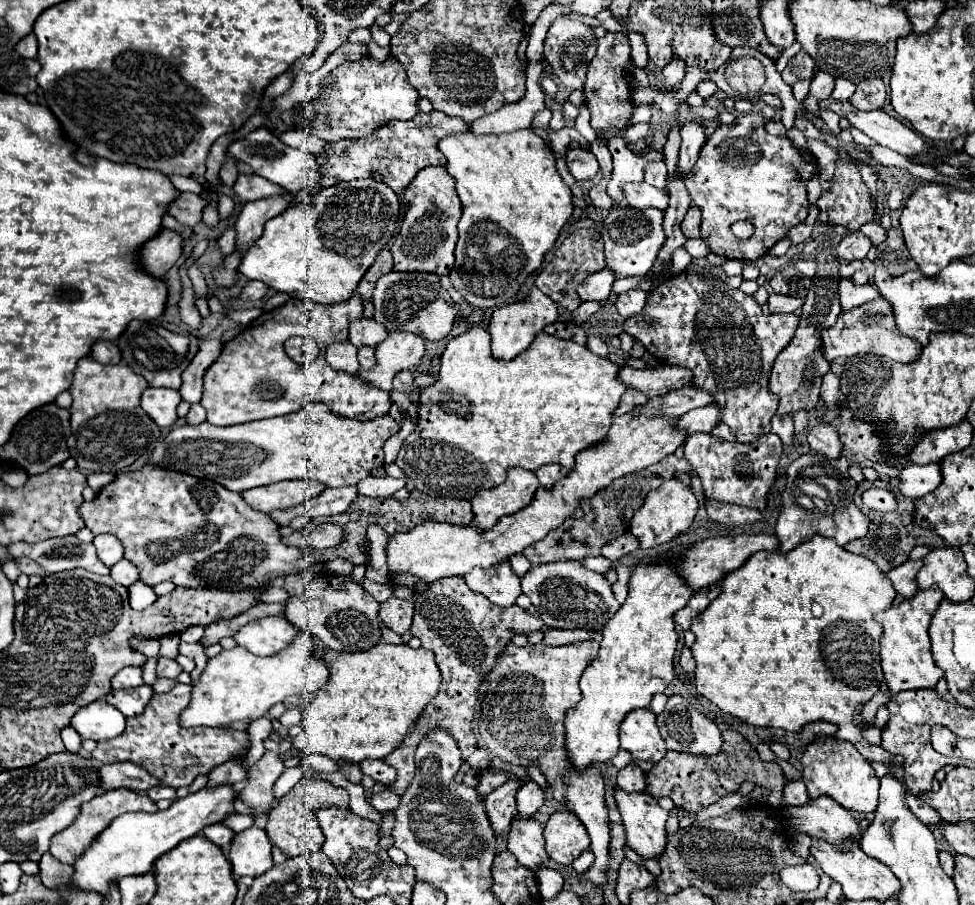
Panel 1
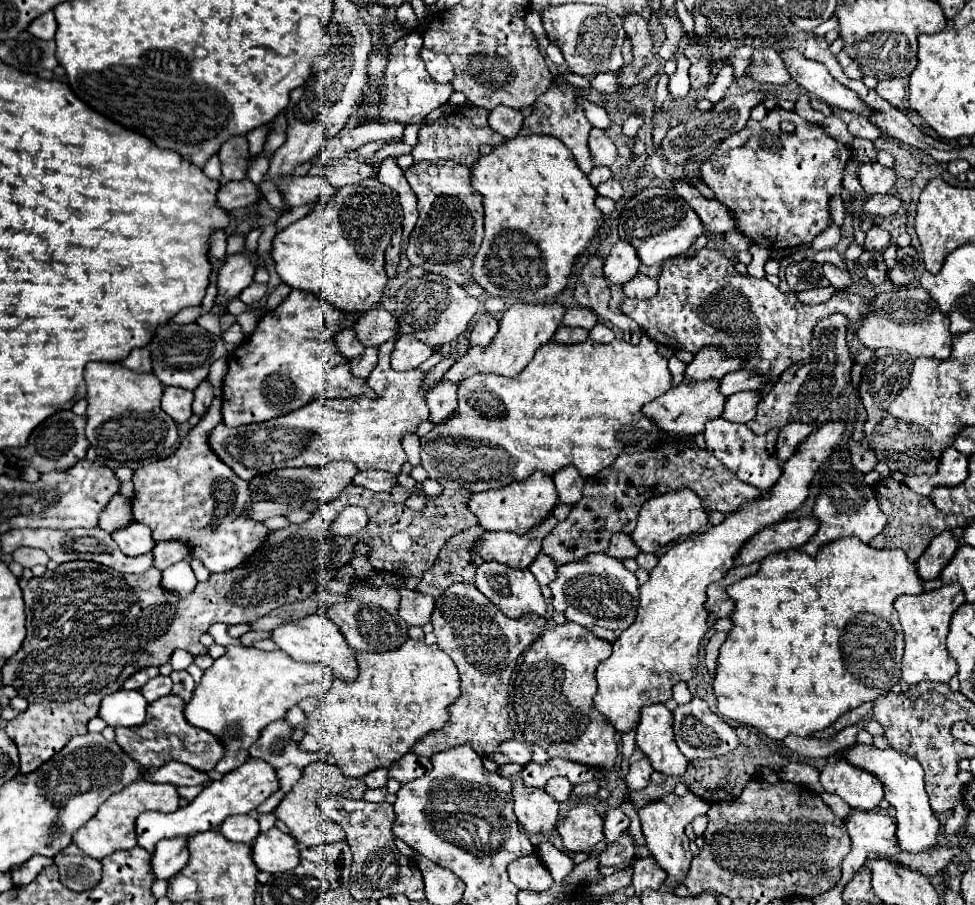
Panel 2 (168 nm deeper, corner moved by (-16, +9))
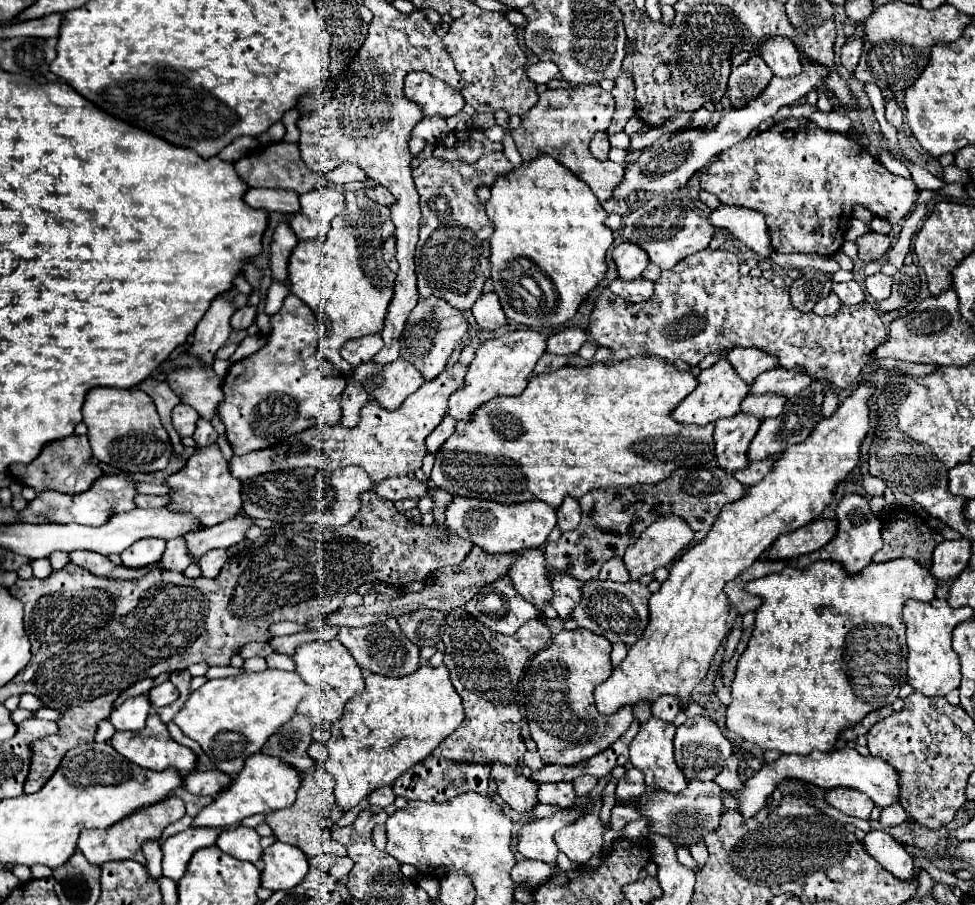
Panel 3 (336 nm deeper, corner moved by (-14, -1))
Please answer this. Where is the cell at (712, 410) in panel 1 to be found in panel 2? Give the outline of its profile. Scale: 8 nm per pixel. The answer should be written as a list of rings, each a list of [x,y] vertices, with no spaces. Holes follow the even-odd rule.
[[[736,392],[726,398],[722,418],[730,422],[750,422],[756,416],[756,404],[756,392]]]

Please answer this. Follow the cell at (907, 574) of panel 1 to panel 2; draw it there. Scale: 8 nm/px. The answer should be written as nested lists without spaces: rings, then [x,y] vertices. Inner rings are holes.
[[[942,532],[932,540],[932,544],[926,548],[926,552],[916,560],[916,570],[922,580],[934,580],[940,576],[940,570],[946,566],[946,562],[956,552],[958,542],[954,540],[952,532]]]

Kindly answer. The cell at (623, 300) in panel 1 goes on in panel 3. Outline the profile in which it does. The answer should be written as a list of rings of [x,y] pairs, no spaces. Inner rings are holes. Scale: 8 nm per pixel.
[[[642,276],[634,278],[634,280],[622,280],[622,278],[616,278],[612,280],[610,284],[610,290],[622,298],[628,298],[630,302],[642,302],[646,298],[652,296],[652,290],[654,290],[654,284]]]

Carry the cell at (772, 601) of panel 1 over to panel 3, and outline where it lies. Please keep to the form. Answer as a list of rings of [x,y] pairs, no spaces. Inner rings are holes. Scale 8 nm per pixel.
[[[896,558],[886,564],[870,564],[862,570],[862,574],[848,576],[838,562],[814,562],[814,566],[808,566],[806,570],[798,570],[794,566],[786,566],[782,572],[770,574],[766,578],[758,578],[746,586],[750,592],[758,594],[764,600],[764,606],[756,610],[756,622],[754,622],[754,632],[750,638],[750,644],[742,658],[738,660],[736,666],[736,678],[732,682],[732,704],[726,710],[726,726],[730,732],[736,732],[742,736],[746,742],[758,744],[762,750],[778,750],[782,754],[810,754],[812,750],[822,750],[830,752],[838,740],[838,734],[848,730],[850,726],[856,726],[866,714],[880,710],[888,704],[894,704],[902,684],[906,684],[906,658],[908,658],[908,646],[904,638],[904,620],[902,620],[902,608],[906,600],[920,600],[920,602],[930,602],[934,598],[934,592],[938,588],[938,580],[930,574],[928,568],[920,566],[914,558]],[[848,664],[854,664],[854,692],[852,692],[852,678],[848,674]]]

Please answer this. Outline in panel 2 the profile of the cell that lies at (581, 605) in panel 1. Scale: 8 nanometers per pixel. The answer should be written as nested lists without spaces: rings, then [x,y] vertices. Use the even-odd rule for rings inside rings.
[[[588,554],[584,560],[558,566],[556,580],[550,582],[552,606],[562,612],[570,622],[580,626],[604,626],[614,632],[622,632],[636,618],[638,608],[638,580],[628,572],[620,560],[608,554]]]

